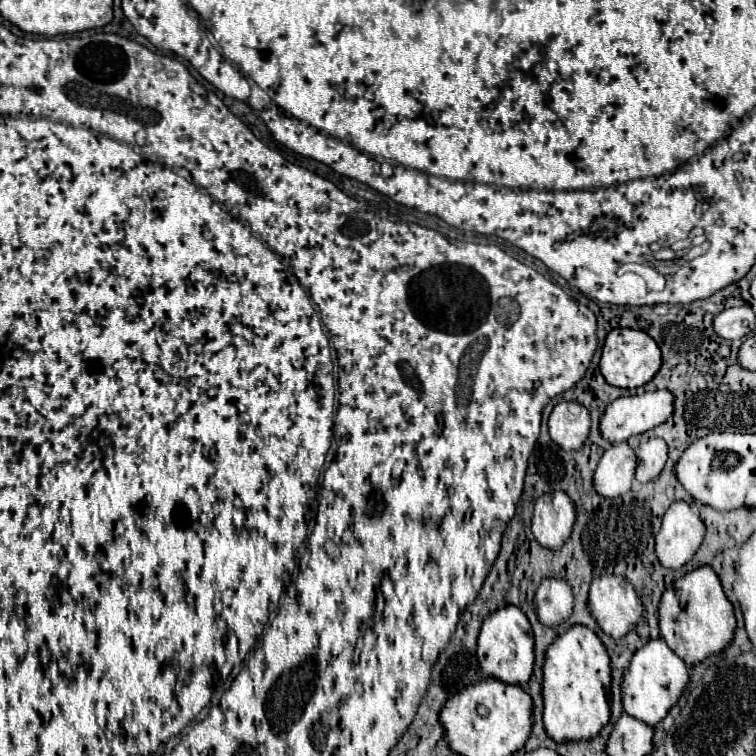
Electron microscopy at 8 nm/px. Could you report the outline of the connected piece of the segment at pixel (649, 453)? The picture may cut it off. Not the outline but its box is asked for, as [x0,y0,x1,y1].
[635,437,667,483]

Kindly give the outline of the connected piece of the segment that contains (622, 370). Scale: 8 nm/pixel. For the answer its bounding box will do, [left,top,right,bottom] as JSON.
[599,329,661,389]

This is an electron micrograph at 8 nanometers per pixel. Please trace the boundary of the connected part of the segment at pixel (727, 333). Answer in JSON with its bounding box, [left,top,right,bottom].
[713,307,755,339]

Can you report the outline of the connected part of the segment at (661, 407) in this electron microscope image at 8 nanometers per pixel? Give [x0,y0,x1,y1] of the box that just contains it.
[601,389,675,443]

